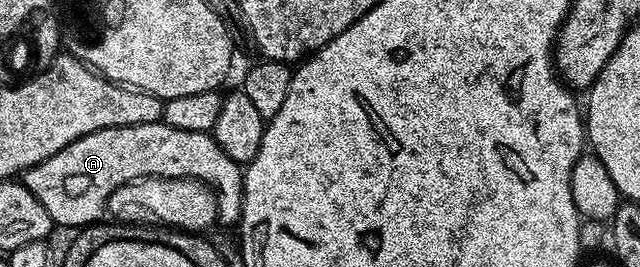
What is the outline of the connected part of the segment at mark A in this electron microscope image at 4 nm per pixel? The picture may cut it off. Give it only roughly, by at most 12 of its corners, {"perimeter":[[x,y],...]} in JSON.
{"perimeter":[[160,122],[85,134],[22,173],[51,221],[100,223],[147,176],[195,179],[218,223],[243,214],[241,165],[211,132]]}

